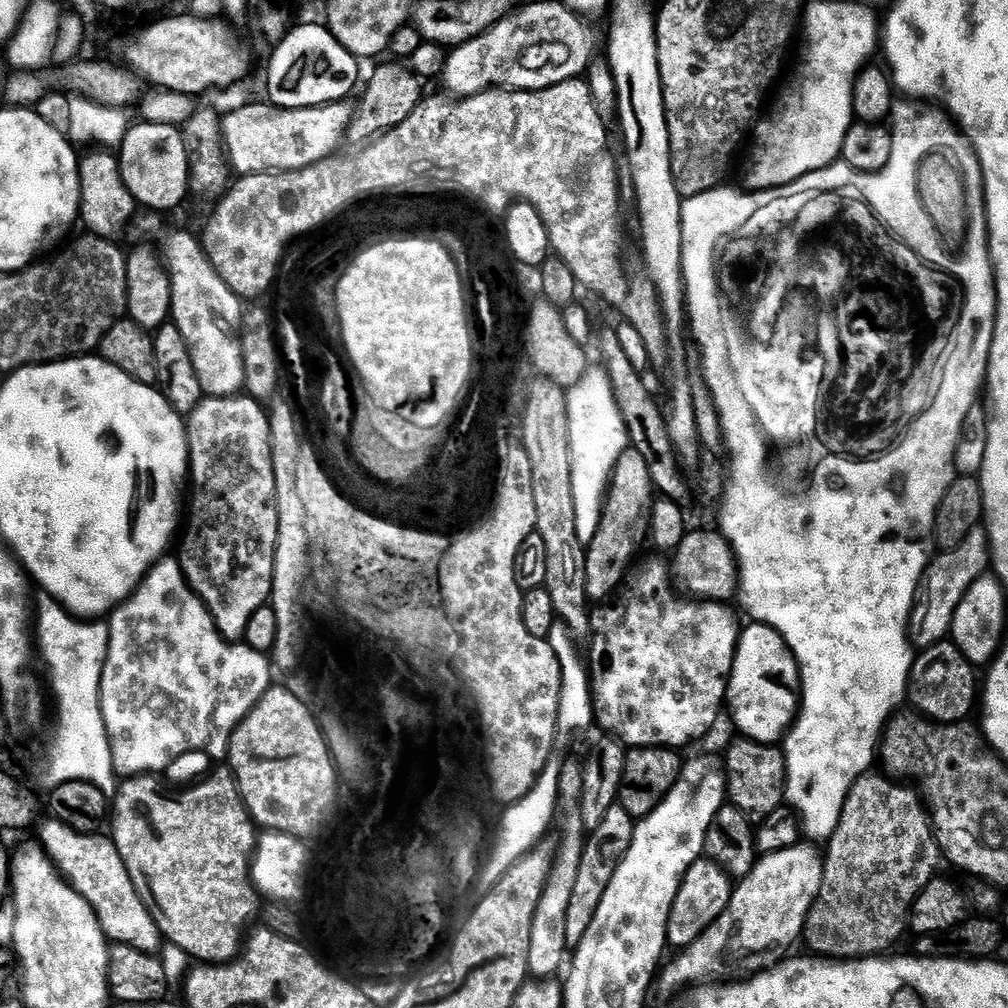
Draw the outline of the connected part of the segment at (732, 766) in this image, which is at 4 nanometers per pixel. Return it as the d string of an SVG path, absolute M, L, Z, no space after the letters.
M737 738L728 748L726 759L728 759L727 799L748 813L749 817L768 817L785 803L788 764L784 760L783 751L776 744L763 744L757 740Z

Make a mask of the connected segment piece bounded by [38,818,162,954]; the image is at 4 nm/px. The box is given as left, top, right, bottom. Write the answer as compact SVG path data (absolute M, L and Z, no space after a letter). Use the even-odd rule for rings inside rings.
M48 818L42 824L39 825L39 843L47 852L49 860L56 865L57 872L67 879L74 891L86 898L86 902L90 902L109 941L128 944L143 952L159 953L162 937L156 924L156 916L146 900L144 905L144 900L136 889L139 888L137 881L128 872L115 840L104 834L83 836L69 824L55 818Z

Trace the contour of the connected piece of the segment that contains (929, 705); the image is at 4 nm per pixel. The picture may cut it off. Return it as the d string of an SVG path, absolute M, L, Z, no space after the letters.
M954 642L931 644L915 657L910 681L910 704L921 717L938 724L959 724L967 721L972 707L977 707L982 684L976 681L977 665L971 664Z

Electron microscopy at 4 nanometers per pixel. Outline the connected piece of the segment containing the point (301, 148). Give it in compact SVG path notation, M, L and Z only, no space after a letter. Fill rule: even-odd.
M348 100L313 108L278 108L271 102L263 103L244 104L222 116L226 160L231 171L240 176L302 170L329 159L335 153L332 151L345 143L354 111Z

